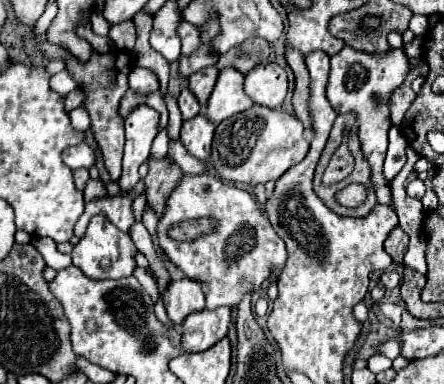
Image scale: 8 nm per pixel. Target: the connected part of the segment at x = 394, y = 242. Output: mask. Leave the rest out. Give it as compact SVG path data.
M396 227L396 231L392 231L390 237L386 239L386 253L394 259L394 263L402 263L406 251L408 251L408 235L400 227Z

